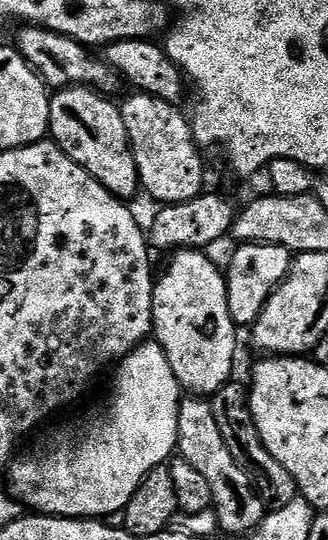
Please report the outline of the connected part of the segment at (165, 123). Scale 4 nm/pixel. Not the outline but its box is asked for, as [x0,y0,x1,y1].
[120,92,206,206]

